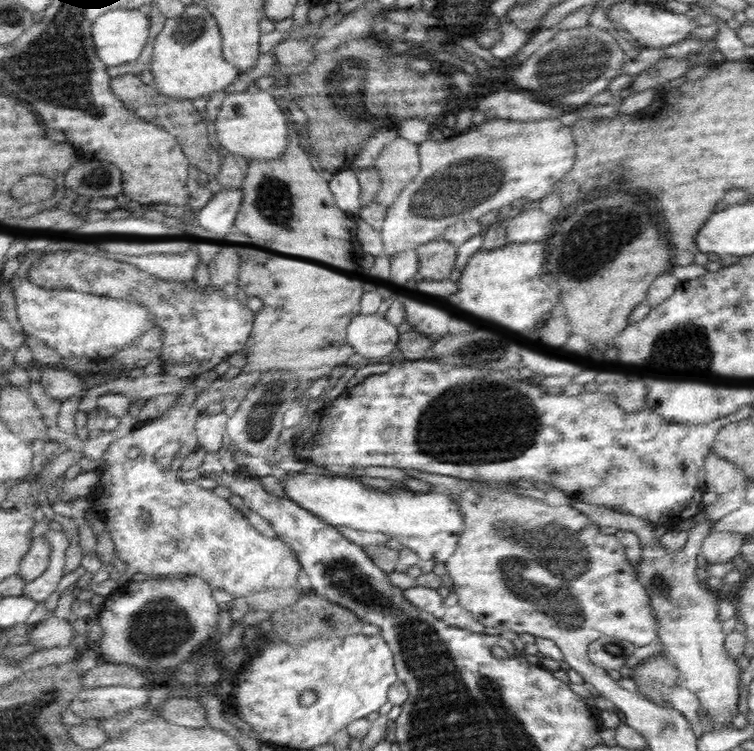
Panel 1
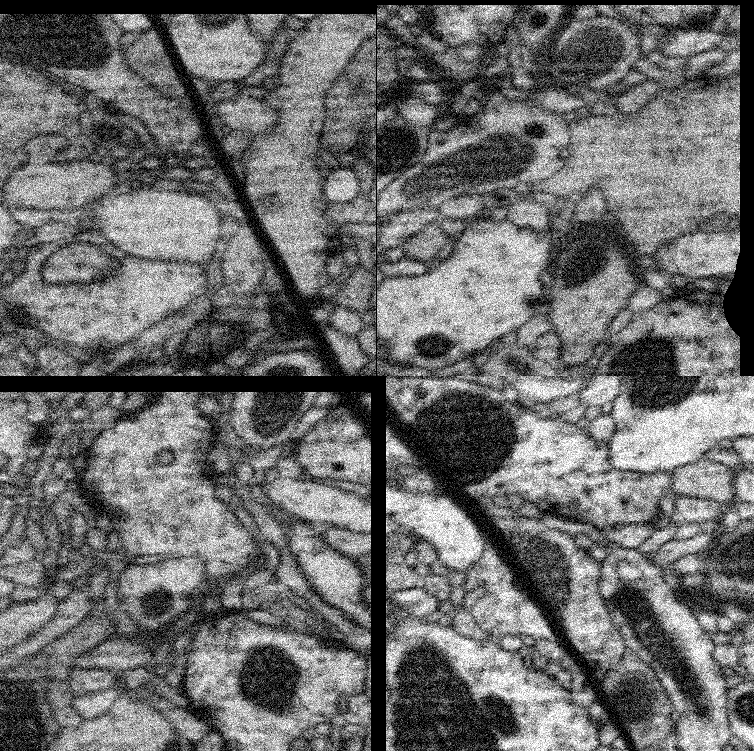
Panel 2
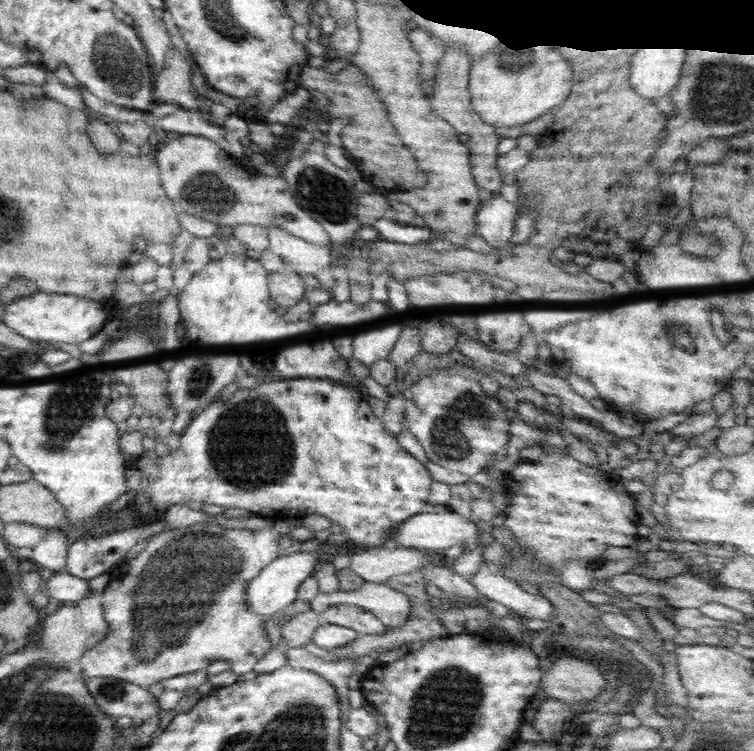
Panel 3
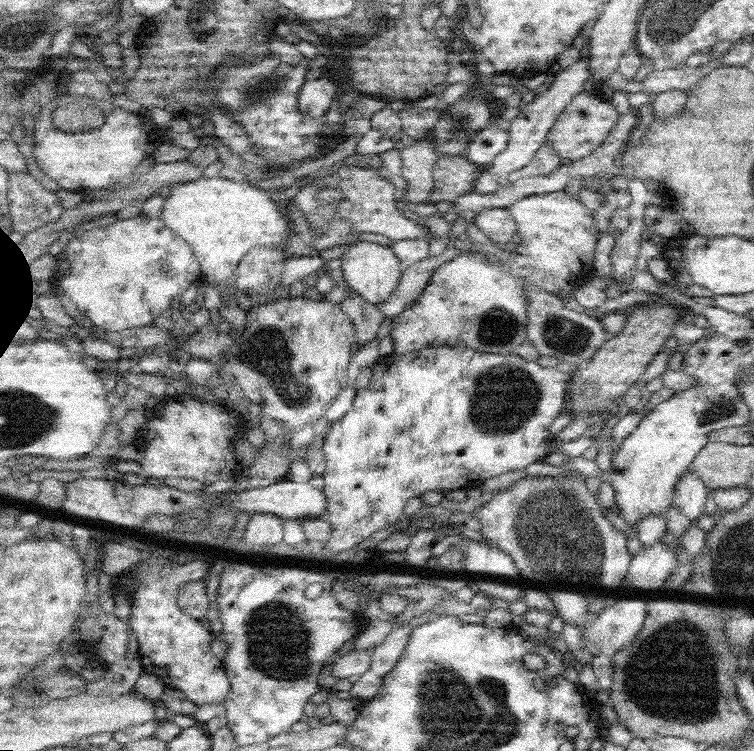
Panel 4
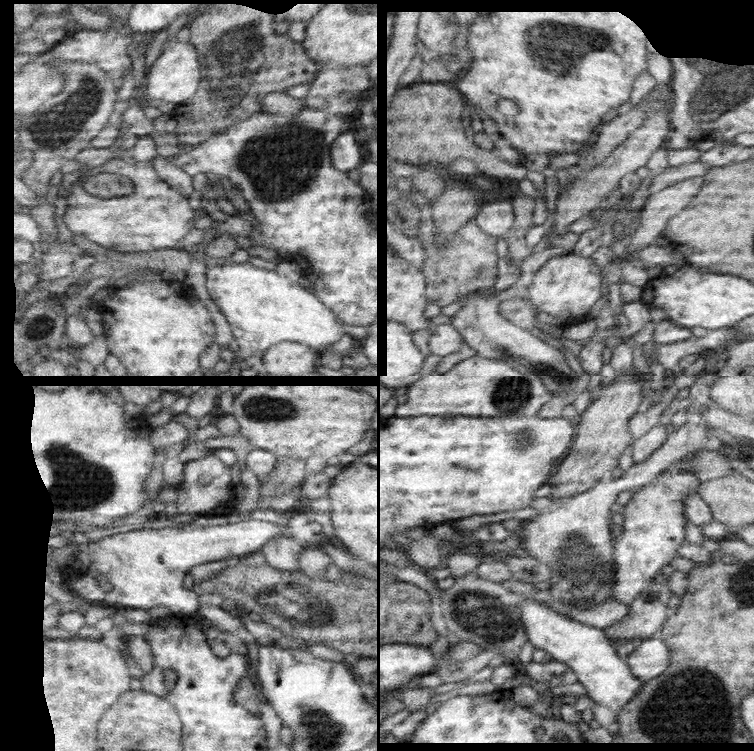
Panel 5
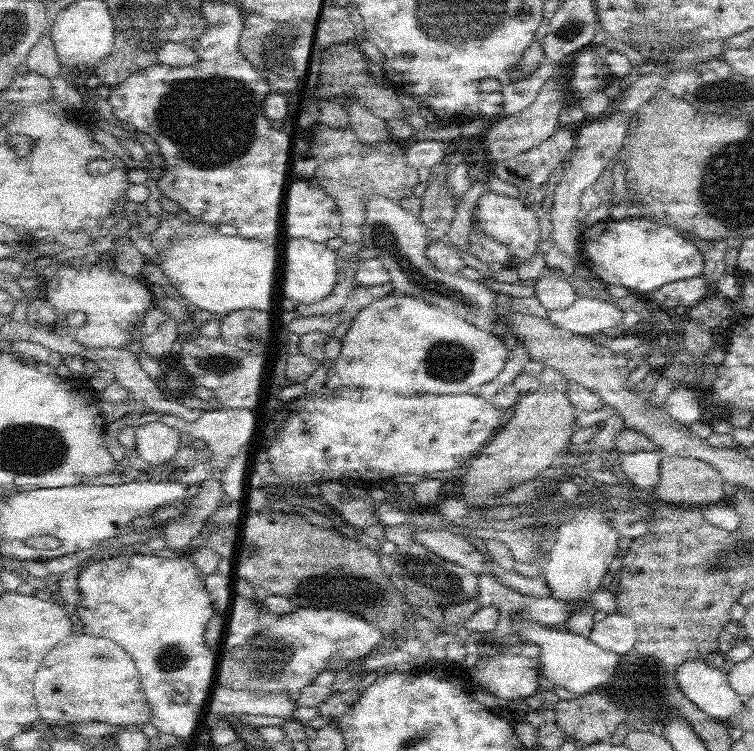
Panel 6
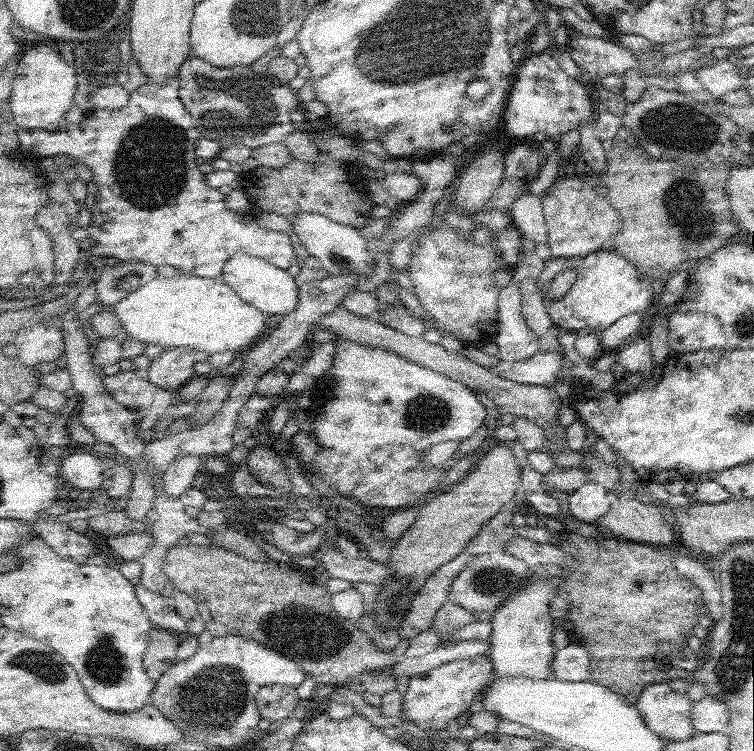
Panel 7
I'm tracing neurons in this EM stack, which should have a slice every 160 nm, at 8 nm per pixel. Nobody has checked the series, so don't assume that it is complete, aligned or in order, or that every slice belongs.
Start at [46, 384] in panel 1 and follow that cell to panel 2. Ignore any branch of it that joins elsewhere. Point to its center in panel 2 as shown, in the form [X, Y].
[61, 368]

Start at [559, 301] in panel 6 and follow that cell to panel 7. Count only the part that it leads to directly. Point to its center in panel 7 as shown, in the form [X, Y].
[516, 343]

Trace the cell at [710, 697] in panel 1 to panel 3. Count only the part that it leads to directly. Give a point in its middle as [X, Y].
[0, 696]

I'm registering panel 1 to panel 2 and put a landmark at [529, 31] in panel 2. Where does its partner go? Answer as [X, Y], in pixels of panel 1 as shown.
[519, 33]

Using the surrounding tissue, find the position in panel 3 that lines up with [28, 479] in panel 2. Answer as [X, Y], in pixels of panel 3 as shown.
[700, 537]

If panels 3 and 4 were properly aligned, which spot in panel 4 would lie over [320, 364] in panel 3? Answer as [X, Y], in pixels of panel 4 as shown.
[438, 323]

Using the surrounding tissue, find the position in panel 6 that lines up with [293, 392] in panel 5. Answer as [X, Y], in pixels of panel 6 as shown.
[255, 347]

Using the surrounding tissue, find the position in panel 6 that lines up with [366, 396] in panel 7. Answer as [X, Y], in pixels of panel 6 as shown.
[392, 357]

